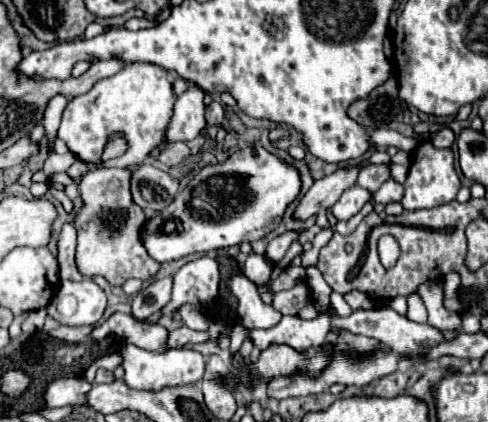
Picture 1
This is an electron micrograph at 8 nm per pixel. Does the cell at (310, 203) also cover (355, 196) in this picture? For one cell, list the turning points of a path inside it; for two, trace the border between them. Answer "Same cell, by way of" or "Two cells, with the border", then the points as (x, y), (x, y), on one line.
Two cells, with the border (330, 209), (345, 190), (348, 190), (357, 183)

